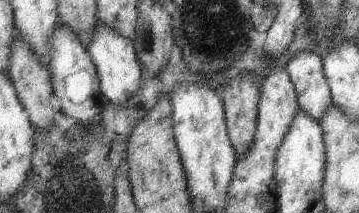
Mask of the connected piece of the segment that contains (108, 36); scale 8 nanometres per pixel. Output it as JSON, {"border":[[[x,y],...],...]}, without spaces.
{"border":[[[101,23],[94,30],[94,37],[86,50],[98,71],[99,86],[102,87],[104,100],[114,107],[123,105],[126,100],[140,87],[140,67],[134,56],[132,40],[116,33]]]}

